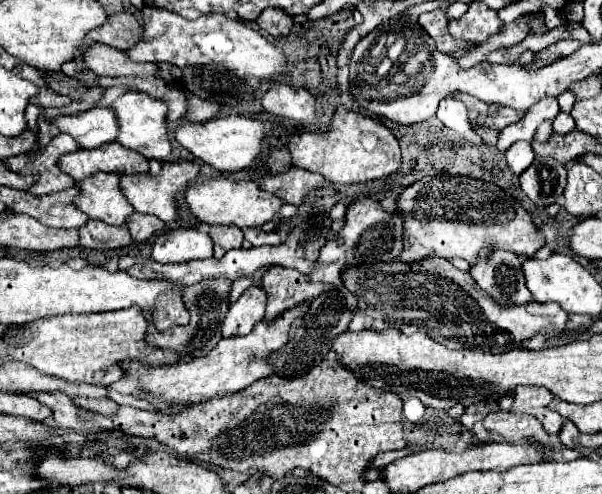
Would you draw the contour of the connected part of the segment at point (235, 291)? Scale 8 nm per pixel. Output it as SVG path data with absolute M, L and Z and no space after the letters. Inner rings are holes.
M241 277L233 281L232 289L230 291L230 305L232 305L236 299L252 285L251 281L247 277Z

